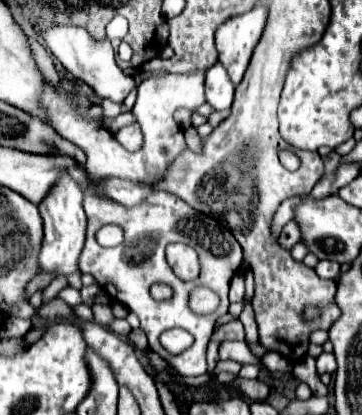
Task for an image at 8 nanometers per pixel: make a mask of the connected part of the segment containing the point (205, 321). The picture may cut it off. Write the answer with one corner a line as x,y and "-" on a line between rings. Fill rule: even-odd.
87,194
83,208
85,208
89,226
87,226
85,250
81,252
81,262
79,262
81,272
91,274
113,300
117,298
117,302
125,304
131,312
135,312
139,316
141,330
147,334
147,340
149,340
149,348
153,352
157,352
159,356
163,356
175,368
175,372
179,372
179,374
207,372
205,352
207,352
207,344
213,334
213,324
221,316
221,312
229,310
229,298
227,298
229,282
243,262
243,248
239,246
235,236
229,232
229,228
225,228
219,220
193,210
191,206
185,206
185,202
173,198
171,194
151,194
141,206
137,206
133,210
123,210
123,206
105,202
105,198
91,198
-
107,222
121,224
121,228
125,230
125,242
117,248
101,248
95,240
95,232
101,226
105,226
-
171,242
183,242
197,250
199,262
201,262
199,278
185,282
175,276
175,272
169,268
169,264
165,260
165,246
-
153,284
171,286
173,296
163,302
155,300
149,292
149,288
-
197,286
211,288
221,298
221,304
215,312
203,316
203,314
195,314
189,308
189,294
-
169,328
183,328
183,330
191,332
195,338
193,346
179,356
171,356
159,344
161,332
165,332

